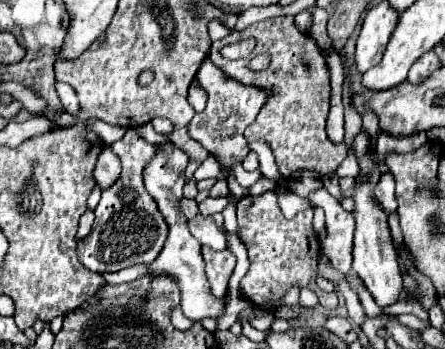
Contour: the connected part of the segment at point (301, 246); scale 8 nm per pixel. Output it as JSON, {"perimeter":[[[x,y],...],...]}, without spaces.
{"perimeter":[[[276,192],[248,196],[238,202],[236,217],[239,237],[246,242],[250,256],[250,270],[240,282],[240,290],[254,306],[282,298],[294,284],[300,288],[318,290],[316,268],[320,256],[320,240],[312,228],[312,216],[314,210],[308,208],[298,212],[292,220],[286,220],[278,206]]]}

